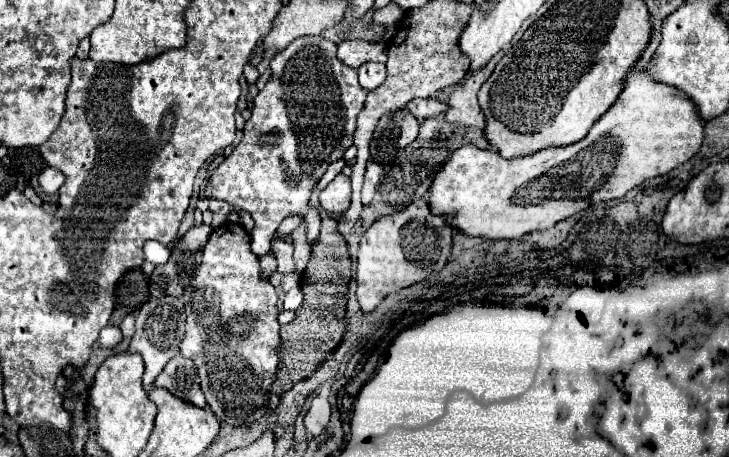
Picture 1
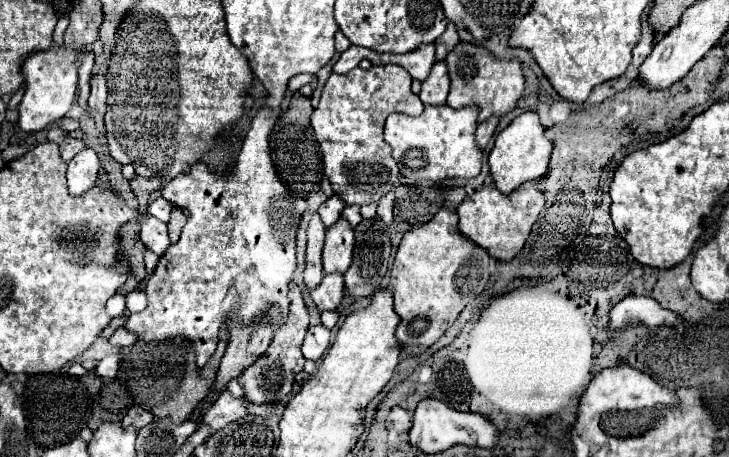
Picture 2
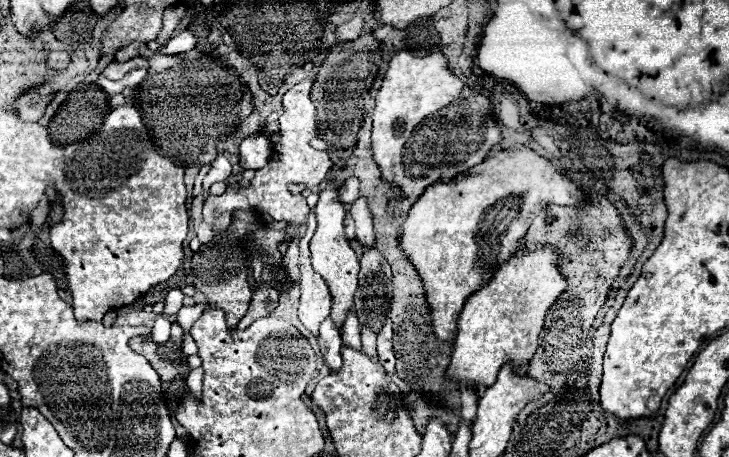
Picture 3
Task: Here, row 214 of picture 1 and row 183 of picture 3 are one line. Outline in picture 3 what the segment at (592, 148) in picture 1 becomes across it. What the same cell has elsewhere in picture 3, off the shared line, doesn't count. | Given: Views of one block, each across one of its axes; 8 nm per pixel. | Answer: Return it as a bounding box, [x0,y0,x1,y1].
[398,146,586,342]

